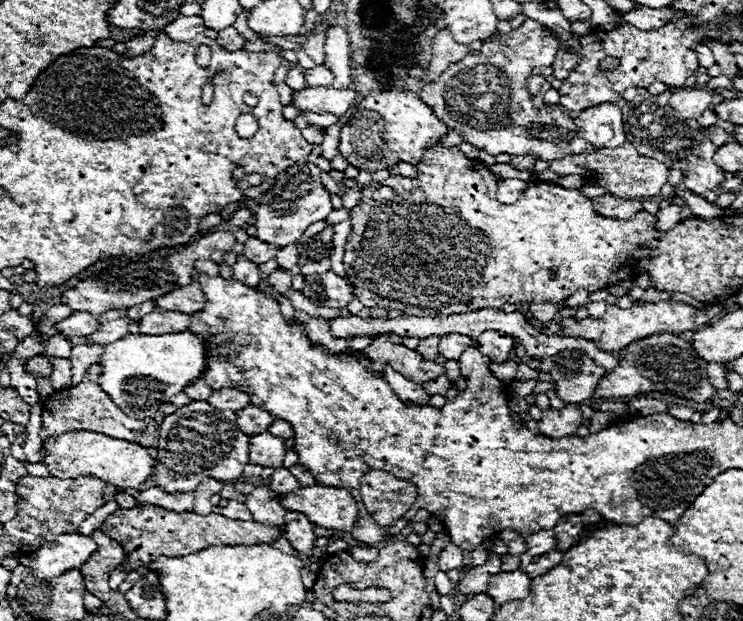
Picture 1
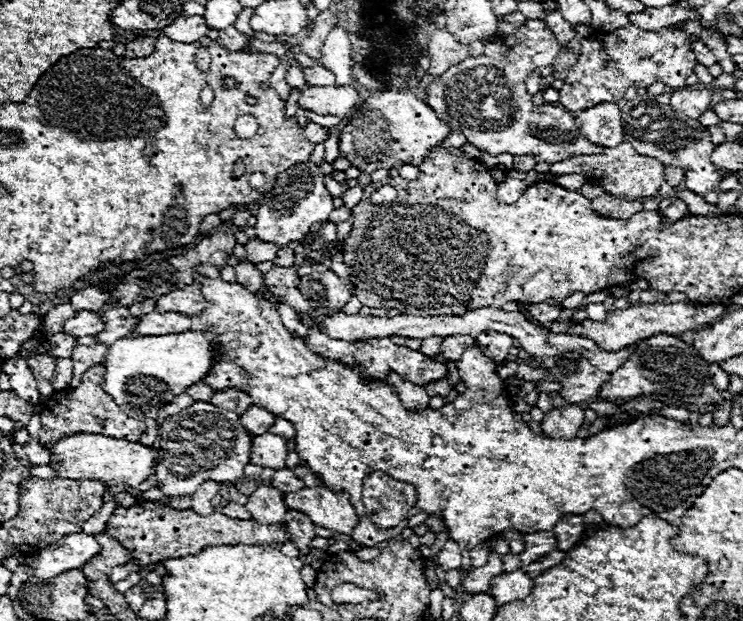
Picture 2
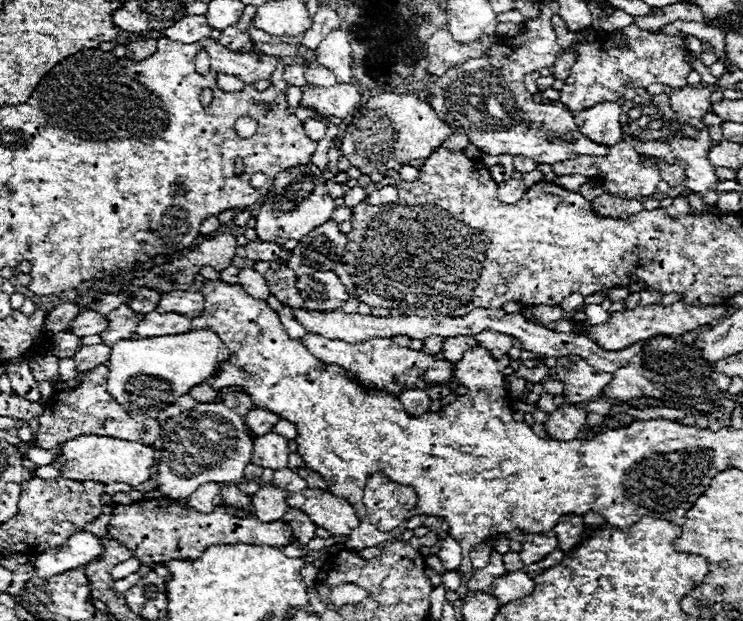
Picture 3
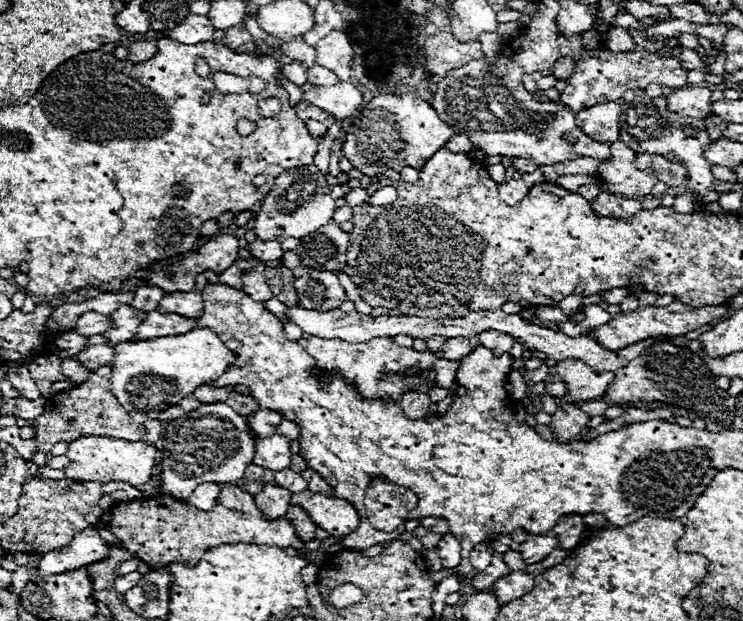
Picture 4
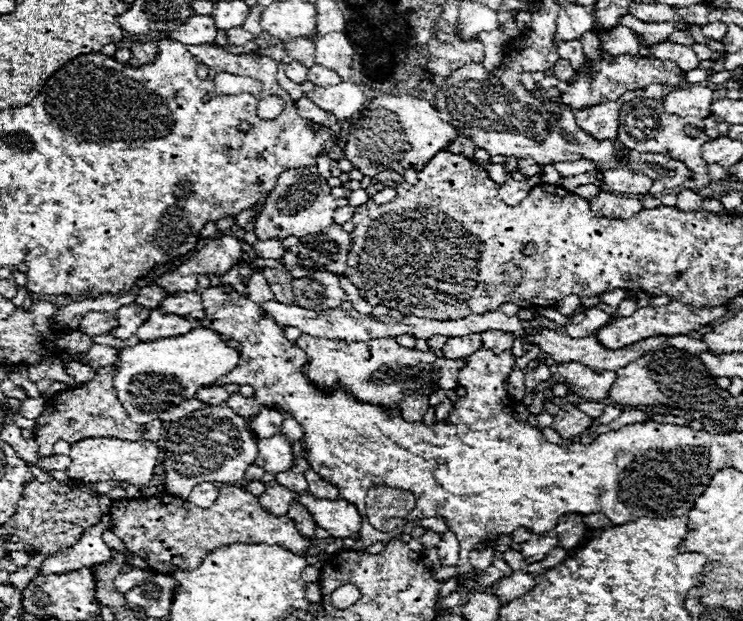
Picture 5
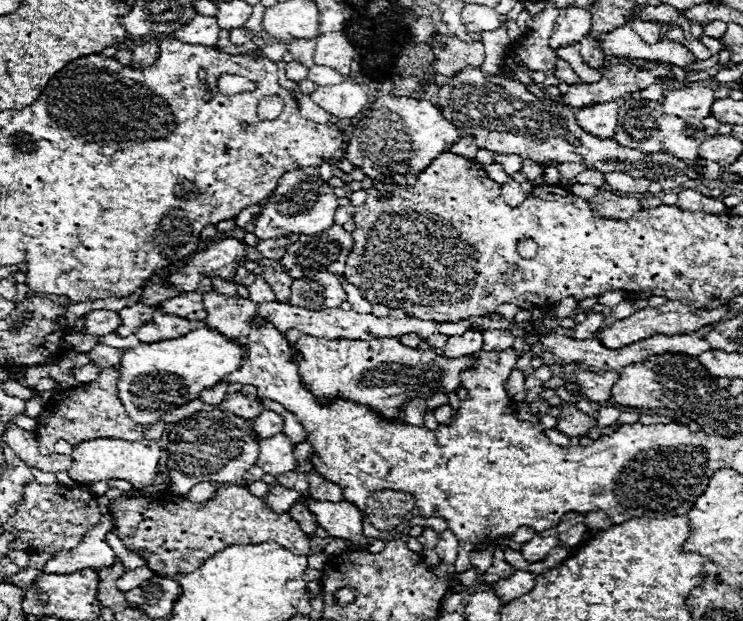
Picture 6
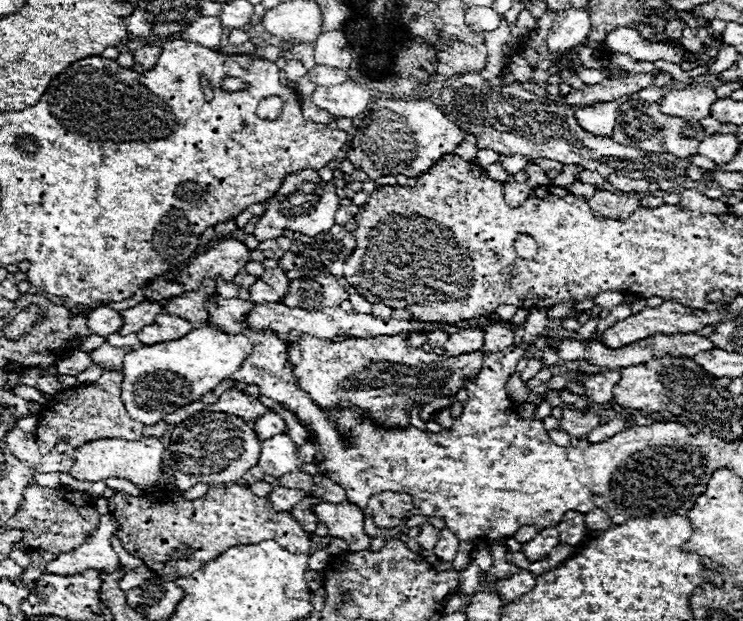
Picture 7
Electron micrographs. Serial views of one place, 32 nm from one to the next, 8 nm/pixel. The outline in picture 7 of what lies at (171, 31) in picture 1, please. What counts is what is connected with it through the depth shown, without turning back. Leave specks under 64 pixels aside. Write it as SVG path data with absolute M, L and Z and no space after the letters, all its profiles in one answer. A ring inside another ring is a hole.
M200 16L180 36L182 36L182 40L186 38L190 42L198 42L198 44L204 44L206 48L216 50L220 46L222 30L224 30L224 26L222 26L218 16Z

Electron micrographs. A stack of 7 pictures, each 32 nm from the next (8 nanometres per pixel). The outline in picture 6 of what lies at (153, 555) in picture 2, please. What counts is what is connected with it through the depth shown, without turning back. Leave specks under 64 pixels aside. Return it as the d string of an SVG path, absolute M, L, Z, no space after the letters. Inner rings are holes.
M236 484L218 486L216 496L206 504L190 502L166 490L150 496L122 494L114 498L110 514L116 522L114 534L130 552L146 560L146 566L158 576L174 578L176 574L190 574L222 548L234 544L260 544L266 540L274 540L290 552L306 552L308 566L316 570L322 570L328 560L326 552L310 554L310 538L288 512L272 512L264 498L258 498L248 488Z

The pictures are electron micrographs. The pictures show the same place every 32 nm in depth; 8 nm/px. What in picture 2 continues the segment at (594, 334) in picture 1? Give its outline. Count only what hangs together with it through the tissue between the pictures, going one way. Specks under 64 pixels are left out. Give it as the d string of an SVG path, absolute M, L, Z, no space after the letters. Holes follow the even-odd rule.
M656 302L656 304L638 304L638 306L632 306L632 308L626 308L626 310L610 310L608 312L608 318L606 322L590 322L590 320L584 320L584 322L572 322L570 320L570 330L568 334L574 334L574 336L586 336L590 340L594 340L602 350L610 350L610 352L616 352L616 350L622 350L622 348L628 348L640 340L646 340L654 334L674 334L674 336L680 336L682 332L686 330L698 330L700 326L704 324L710 324L712 320L720 318L726 314L726 308L724 306L690 306L686 302L676 302L676 304L664 304L664 302Z

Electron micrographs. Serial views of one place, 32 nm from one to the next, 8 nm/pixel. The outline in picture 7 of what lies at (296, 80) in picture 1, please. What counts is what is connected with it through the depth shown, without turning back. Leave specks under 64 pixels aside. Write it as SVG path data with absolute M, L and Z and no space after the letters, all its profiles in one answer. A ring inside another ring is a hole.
M288 60L286 66L284 66L284 72L286 72L286 78L288 78L288 80L298 82L298 80L306 74L306 68L302 66L300 60Z

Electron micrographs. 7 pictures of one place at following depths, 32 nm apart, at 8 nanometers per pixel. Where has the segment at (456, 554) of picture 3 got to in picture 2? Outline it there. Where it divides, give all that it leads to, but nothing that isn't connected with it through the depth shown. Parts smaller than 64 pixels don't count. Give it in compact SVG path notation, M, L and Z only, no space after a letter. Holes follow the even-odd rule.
M448 538L446 544L442 546L442 550L438 554L438 564L444 570L458 570L460 568L460 564L462 564L462 550L452 538Z

